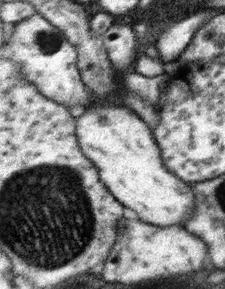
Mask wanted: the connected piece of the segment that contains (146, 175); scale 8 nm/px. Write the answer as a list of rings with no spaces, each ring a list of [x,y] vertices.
[[[112,103],[98,107],[86,107],[80,117],[76,118],[76,136],[79,145],[99,169],[101,180],[115,194],[115,198],[126,207],[131,208],[139,219],[170,227],[186,224],[196,215],[196,195],[192,183],[182,181],[176,173],[170,173],[156,136],[147,124],[132,109],[115,106]]]

